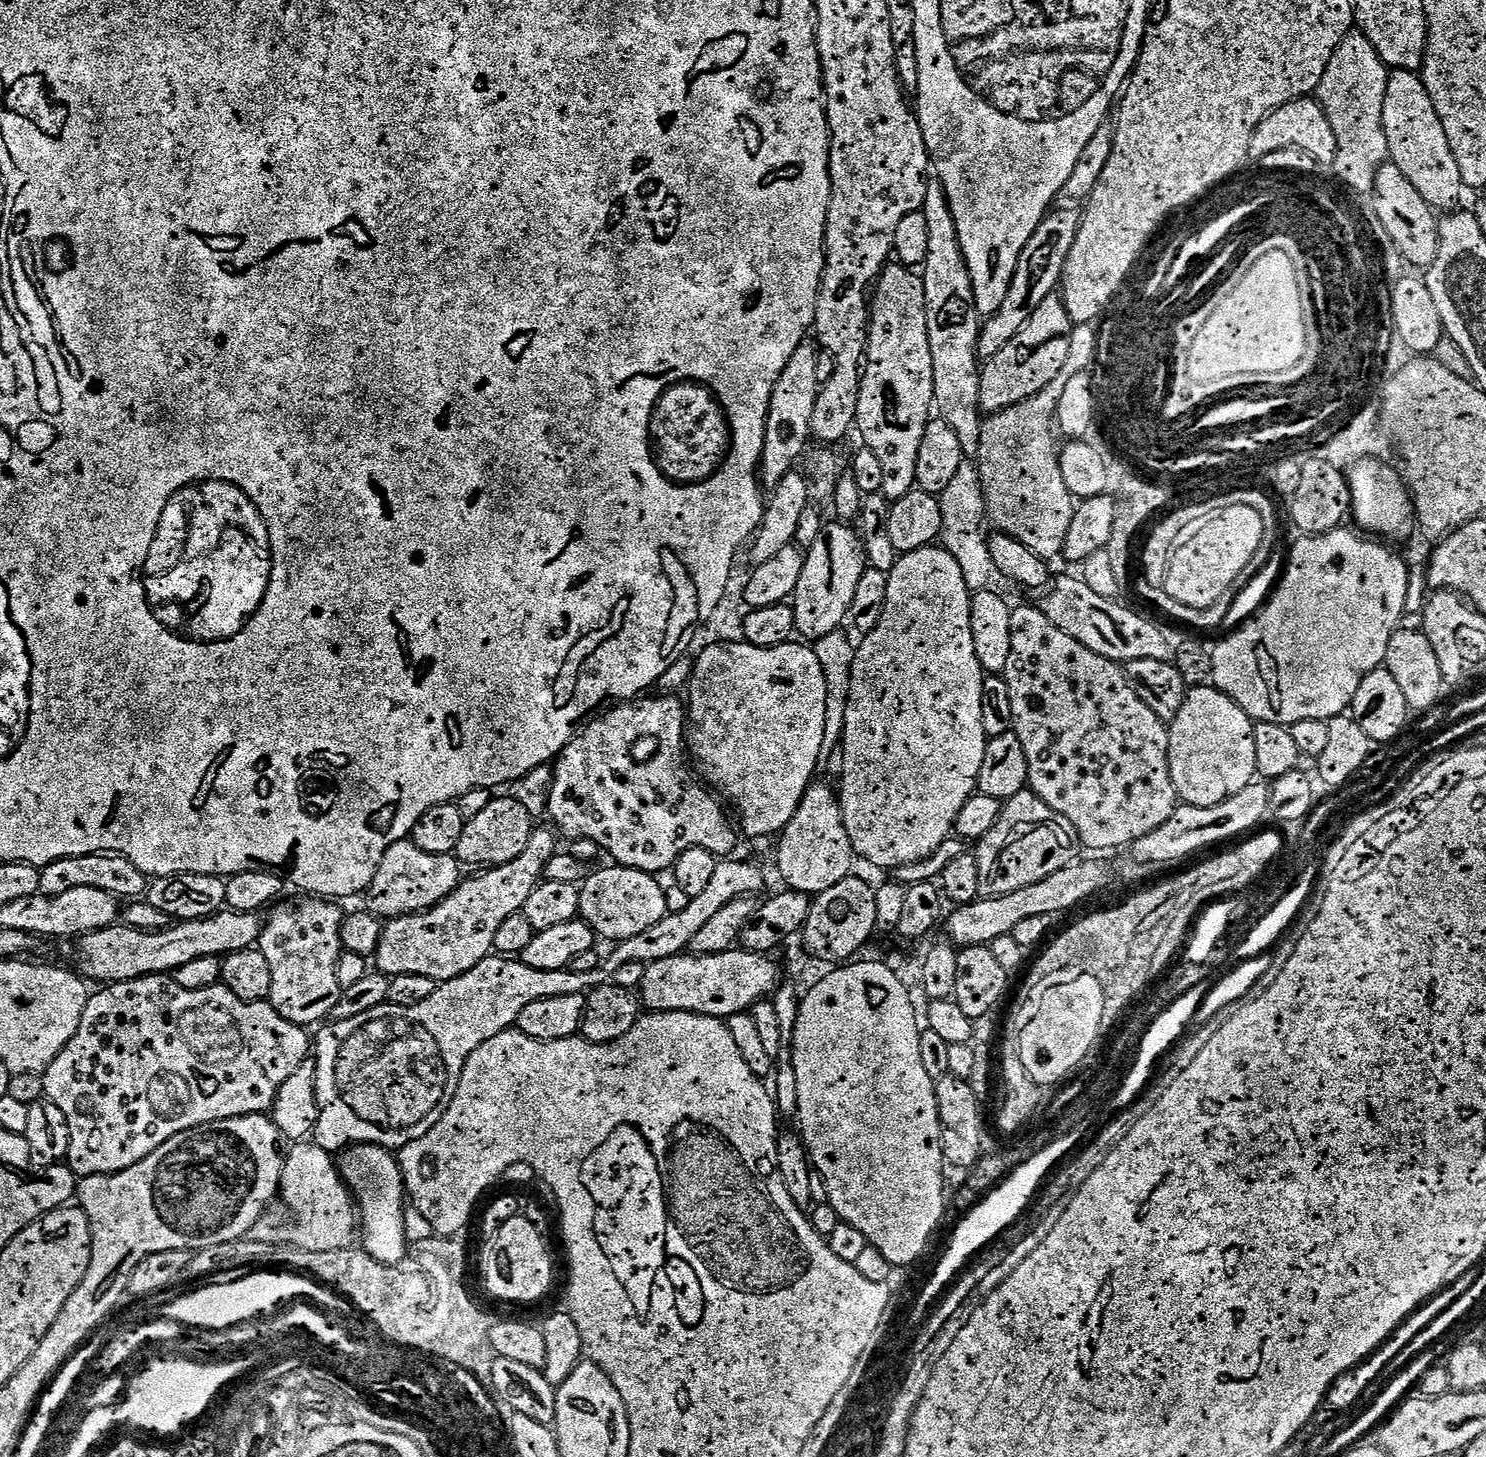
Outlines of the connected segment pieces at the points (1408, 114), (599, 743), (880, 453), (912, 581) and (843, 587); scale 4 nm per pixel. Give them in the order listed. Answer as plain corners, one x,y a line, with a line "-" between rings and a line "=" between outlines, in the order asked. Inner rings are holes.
1396,70
1389,75
1386,96
1382,102
1382,126
1388,147
1388,160
1402,170
1402,174
1429,208
1455,209
1462,189
1458,162
1450,150
1446,130
1442,130
1438,110
1434,110
1434,102
1430,102
1430,94
1417,73
=
648,694
648,695
645,695
645,696
644,696
644,697
643,697
643,698
637,698
637,699
634,699
634,700
630,700
630,701
627,701
627,702
620,702
620,703
617,703
617,704
616,704
616,705
615,705
615,706
612,706
612,707
609,707
609,708
608,708
608,709
607,709
607,711
605,711
605,712
604,712
604,713
603,713
603,714
600,714
600,715
604,715
604,714
605,714
605,716
600,716
600,715
597,715
597,716
596,716
596,717
595,717
595,718
592,718
592,719
589,719
589,720
588,720
588,721
587,721
587,723
585,723
585,724
584,724
584,725
583,725
583,727
581,727
581,728
580,728
580,729
579,729
579,731
577,731
577,732
576,732
576,733
575,733
575,735
573,735
573,737
572,737
572,741
570,741
570,743
568,743
568,744
567,744
567,746
565,746
565,748
563,748
563,749
562,749
562,750
561,750
561,752
560,752
560,755
559,755
559,756
557,756
557,757
556,757
556,759
555,759
555,761
554,761
554,767
553,767
553,768
552,768
552,769
551,769
551,771
552,771
552,784
551,784
551,785
550,785
550,786
549,786
549,792
548,792
548,807
547,807
547,811
546,811
546,816
547,816
547,819
549,819
549,818
550,818
550,819
552,819
552,820
553,820
553,822
552,822
552,821
551,821
551,823
552,823
552,824
553,824
553,825
554,825
554,828
555,828
555,831
556,831
556,832
557,832
557,833
559,833
559,835
560,835
560,836
561,836
561,837
563,837
563,839
564,839
564,836
565,836
565,838
566,838
566,839
568,839
568,840
589,840
589,842
588,842
588,844
589,844
589,845
592,845
592,846
595,846
595,847
596,847
596,848
597,848
597,849
599,849
599,851
600,851
600,852
601,852
601,853
603,853
603,851
604,851
604,852
609,852
609,854
610,854
610,855
612,855
612,856
613,856
613,858
614,858
614,859
616,859
616,860
613,860
613,861
615,861
615,863
616,863
616,864
617,864
617,865
619,865
619,867
621,867
621,868
633,868
633,869
634,869
634,870
642,870
642,871
643,871
643,872
650,872
650,873
653,873
653,874
661,874
661,873
660,873
660,872
664,872
664,871
666,871
666,870
667,870
667,872
668,872
668,871
669,871
669,869
671,869
671,868
672,868
672,867
673,867
673,865
675,865
675,863
676,863
676,860
677,860
677,859
679,859
679,857
680,857
680,856
681,856
681,855
682,855
682,853
683,853
683,852
684,852
684,851
688,851
688,850
690,850
690,849
691,849
691,848
701,848
701,849
702,849
702,850
704,850
704,851
708,851
708,852
710,852
710,853
712,853
712,854
713,854
713,855
714,855
714,856
715,856
715,857
717,857
717,858
724,858
724,857
727,857
727,856
728,856
728,855
729,855
729,854
732,854
732,853
735,853
735,852
732,852
732,851
734,851
734,850
735,850
735,848
736,848
736,832
737,832
737,829
736,829
736,828
735,828
735,827
734,827
734,824
733,824
733,828
734,828
734,829
732,829
732,824
731,824
731,822
730,822
730,821
728,821
728,816
727,816
727,814
726,814
726,813
724,813
724,812
723,812
723,810
722,810
722,809
720,809
720,804
721,804
721,801
720,801
720,800
719,800
719,799
717,799
717,797
716,797
716,796
715,796
715,795
713,795
713,793
712,793
712,792
711,792
711,791
709,791
709,789
708,789
708,788
707,788
707,787
705,787
705,785
704,785
704,784
703,784
703,783
701,783
701,781
700,781
700,780
699,780
699,779
697,779
697,777
696,777
696,776
695,776
695,775
694,775
694,772
693,772
693,769
692,769
692,768
691,768
691,767
690,767
690,764
689,764
689,761
688,761
688,760
687,760
687,759
686,759
686,704
685,704
685,701
684,701
684,700
683,700
683,699
681,699
681,697
680,697
680,696
679,696
679,695
676,695
676,694
660,694
660,695
664,695
664,696
652,696
652,695
653,695
653,694
=
899,262
885,264
870,292
868,351
860,378
855,427
863,447
874,450
882,465
879,493
889,502
916,488
918,446
934,412
934,366
926,322
926,290
919,271
=
943,546
919,548
917,552
903,553
895,566
888,573
886,586
886,610
882,610
882,618
874,630
859,641
856,657
853,660
852,681
850,682
849,702
846,706
845,728
842,743
844,756
844,773
838,783
838,799
840,809
846,822
846,830
850,834
852,851
857,857
869,860
880,868
893,870
903,864
917,863
932,856
942,842
953,835
956,819
966,802
978,788
982,758
986,758
988,736
982,726
982,682
985,671
980,667
978,654
974,654
974,634
970,630
970,610
973,593
967,588
962,567
=
848,522
825,523
823,530
806,549
802,578
798,578
794,607
796,631
805,641
815,642
839,629
849,619
854,589
866,567
865,548
861,533

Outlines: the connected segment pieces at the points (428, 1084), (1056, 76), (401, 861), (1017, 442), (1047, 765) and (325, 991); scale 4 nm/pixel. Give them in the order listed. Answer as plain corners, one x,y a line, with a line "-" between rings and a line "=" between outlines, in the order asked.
724,858
717,863
705,892
689,899
686,910
669,912
662,922
654,922
650,930
642,930
642,934
634,934
634,938
619,941
600,967
590,972
574,972
566,968
534,970
526,966
523,959
493,954
478,962
474,970
453,980
443,981
436,992
430,994
426,1002
418,1002
418,1006
407,1008
386,1003
374,1010
366,1010
366,1014
358,1014
358,1018
325,1023
319,1029
321,1032
314,1036
316,1147
330,1154
343,1153
354,1144
379,1144
381,1148
399,1150
434,1130
442,1114
446,1114
450,1102
454,1102
454,1094
470,1054
474,1054
482,1042
490,1042
490,1038
509,1031
515,1025
518,1014
522,1014
530,1002
538,1002
538,998
558,998
562,994
587,994
605,983
606,978
611,978
621,966
626,966
626,962
642,962
647,966
662,958
679,956
691,945
694,934
698,934
698,930
702,930
702,926
706,926
706,922
710,922
710,918
714,918
722,906
731,900
739,900
741,896
755,897
756,892
762,891
763,874
744,860
732,859
736,858
=
1092,54
1092,72
1086,70
1084,66
1080,68
1078,62
1064,64
1060,68
1058,68
1058,62
1052,62
1048,84
1042,84
1044,88
1034,90
1026,98
1020,98
1020,100
1014,98
1016,100
1014,104
998,104
992,94
984,94
984,98
914,98
916,119
920,122
920,129
928,147
928,155
934,165
935,179
939,180
940,185
943,186
948,205
954,214
954,222
958,230
958,242
962,246
962,254
966,258
966,266
970,270
974,302
981,317
993,316
998,310
998,306
1002,306
1002,302
1006,299
1006,294
1010,290
1014,270
1018,270
1018,258
1022,258
1022,250
1026,250
1026,242
1030,242
1030,238
1053,207
1052,199
1055,201
1059,197
1062,186
1066,186
1066,178
1070,178
1070,174
1074,174
1074,166
1078,162
1078,158
1082,158
1082,150
1086,150
1086,142
1090,142
1090,138
1094,138
1094,130
1101,128
1109,119
1114,108
1114,101
1121,95
1126,81
1131,77
1132,70
1135,67
1136,62
1110,62
1102,54
=
400,840
382,858
374,874
374,882
366,893
367,911
385,921
398,916
413,916
415,912
425,912
435,904
440,904
456,888
462,879
462,865
455,855
439,856
423,853
414,843
=
1059,383
1050,384
1036,396
1031,396
1021,404
1003,408
1001,412
991,413
983,421
984,433
980,439
978,457
980,484
984,490
987,515
990,518
992,516
993,522
996,523
995,527
999,531
1022,542
1034,555
1045,558
1061,555
1074,511
1072,491
1068,489
1062,478
1058,443
1056,444
1055,438
1052,437
1054,413
1060,404
1061,391
=
1016,606
1012,608
1010,618
1010,658
1006,658
1006,666
1002,675
1006,686
1010,686
1010,707
1014,710
1012,726
1016,736
1022,742
1022,750
1026,750
1028,788
1042,802
1046,802
1046,806
1062,814
1062,818
1070,818
1070,826
1074,826
1081,845
1085,849
1093,848
1096,852
1108,852
1111,848
1127,849
1138,838
1146,838
1146,834
1158,830
1158,826
1162,826
1162,822
1166,822
1166,818
1174,814
1178,806
1178,797
1174,782
1170,778
1168,724
1162,718
1158,718
1158,714
1154,714
1154,710
1150,710
1150,706
1146,706
1146,702
1142,702
1138,694
1134,694
1128,681
1128,675
1124,673
1119,663
1107,660
1100,654
1094,653
1093,650
1086,650
1082,642
1058,630
1058,626
1054,626
1054,622
1046,618
1046,614
1040,607
1018,608
=
328,898
300,899
304,900
297,904
280,902
271,909
272,917
265,919
260,929
258,947
270,966
268,1000
272,1009
295,1024
319,1025
331,1017
334,1006
340,1001
340,927
346,912
336,905
339,903

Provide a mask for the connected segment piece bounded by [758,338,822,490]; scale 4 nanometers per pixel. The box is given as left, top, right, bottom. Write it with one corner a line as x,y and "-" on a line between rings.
805,338
798,346
798,350
790,354
790,362
786,362
786,370
782,370
774,386
772,401
768,403
764,449
760,455
758,469
759,479
765,489
771,490
778,482
782,482
782,478
786,478
786,474
797,467
798,461
810,444
814,402
818,398
822,383
819,355
821,356
821,353
817,345
811,339

